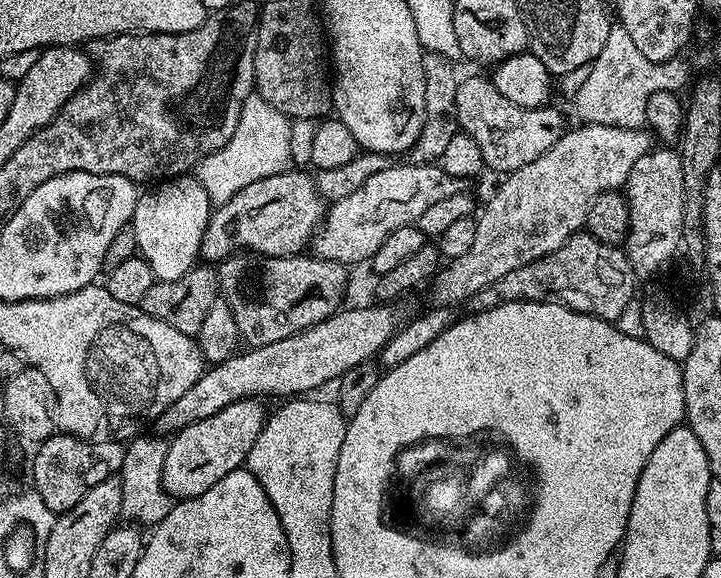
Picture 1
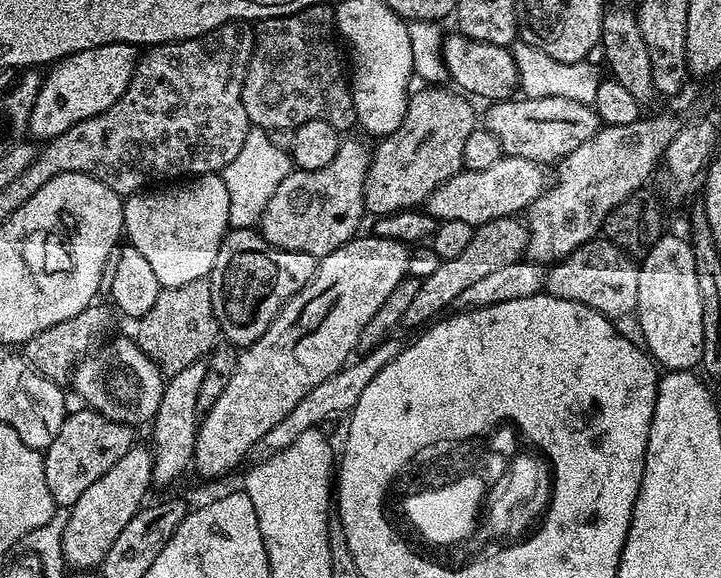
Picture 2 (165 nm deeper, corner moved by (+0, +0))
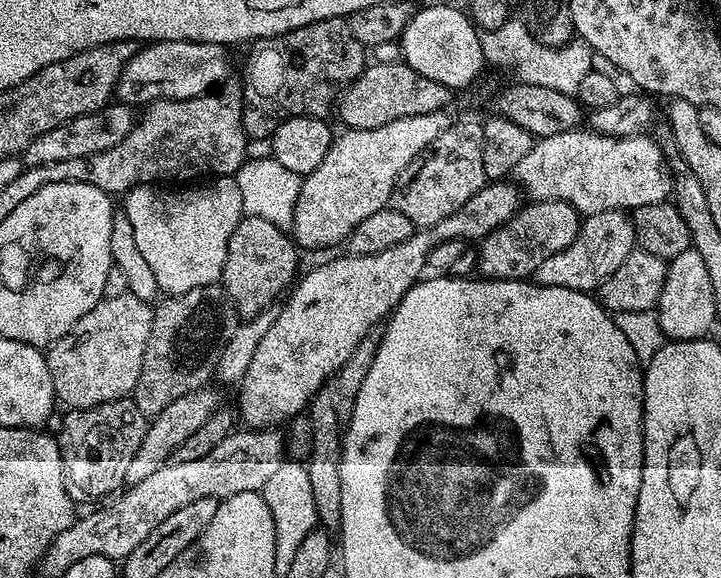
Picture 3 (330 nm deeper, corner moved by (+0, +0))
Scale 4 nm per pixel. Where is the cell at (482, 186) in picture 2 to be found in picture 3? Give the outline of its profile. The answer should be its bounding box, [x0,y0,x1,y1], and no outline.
[514,130,674,217]

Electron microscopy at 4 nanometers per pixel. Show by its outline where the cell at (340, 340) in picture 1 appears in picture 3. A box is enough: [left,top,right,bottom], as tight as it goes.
[479,200,581,280]

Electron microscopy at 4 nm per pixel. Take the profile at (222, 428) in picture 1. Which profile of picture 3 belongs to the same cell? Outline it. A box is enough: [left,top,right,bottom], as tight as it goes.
[239,180,520,429]

